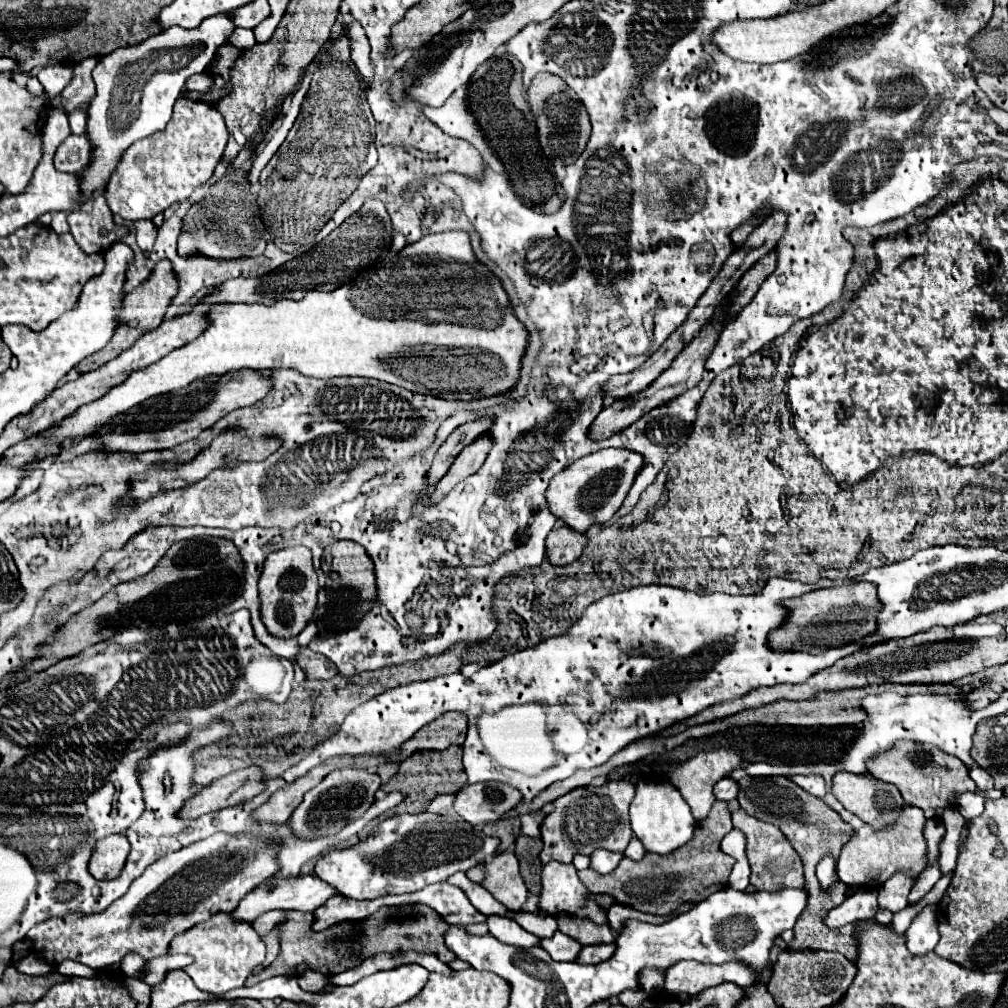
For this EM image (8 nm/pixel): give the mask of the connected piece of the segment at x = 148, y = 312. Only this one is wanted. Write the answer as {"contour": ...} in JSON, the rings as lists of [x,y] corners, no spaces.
{"contour":[[[161,259],[161,261],[155,265],[155,269],[151,271],[151,275],[149,275],[143,283],[139,283],[129,295],[125,295],[125,299],[123,299],[125,309],[123,309],[123,313],[121,313],[121,325],[119,325],[119,329],[115,331],[115,335],[111,337],[111,343],[107,343],[107,347],[103,347],[103,351],[99,351],[99,353],[87,357],[83,363],[79,363],[77,369],[79,369],[81,373],[87,373],[87,371],[91,371],[91,369],[97,369],[99,365],[103,365],[103,363],[115,359],[121,351],[129,349],[141,335],[145,335],[145,333],[157,329],[157,327],[163,323],[165,311],[167,311],[167,307],[171,305],[171,301],[173,301],[173,297],[177,295],[177,291],[179,291],[179,279],[177,279],[177,275],[175,275],[175,271],[173,271],[173,265],[171,265],[169,259]]]}

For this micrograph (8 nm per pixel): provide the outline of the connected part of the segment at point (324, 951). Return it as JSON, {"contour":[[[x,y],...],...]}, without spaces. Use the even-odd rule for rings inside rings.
{"contour":[[[415,905],[411,907],[413,915],[407,915],[403,907],[381,907],[375,911],[375,915],[361,919],[361,921],[347,921],[331,925],[325,931],[313,931],[311,921],[315,917],[311,913],[301,911],[287,911],[287,919],[281,925],[281,949],[277,959],[267,965],[263,971],[247,977],[245,985],[255,985],[263,979],[275,977],[275,975],[289,975],[289,977],[301,977],[305,971],[317,971],[327,977],[337,975],[341,971],[357,967],[357,963],[365,961],[367,957],[375,953],[391,953],[399,955],[405,951],[417,951],[417,953],[431,953],[437,955],[443,963],[451,963],[457,959],[457,955],[451,955],[447,947],[443,945],[443,931],[447,931],[447,921],[431,907],[427,905]],[[337,939],[341,947],[333,947],[331,941]]]}

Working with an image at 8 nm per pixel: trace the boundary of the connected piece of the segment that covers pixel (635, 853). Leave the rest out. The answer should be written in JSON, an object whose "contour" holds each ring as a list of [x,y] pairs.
{"contour":[[[633,837],[631,839],[631,843],[627,845],[627,849],[625,849],[625,857],[629,857],[629,859],[633,859],[633,861],[639,861],[639,859],[643,859],[645,857],[645,847],[643,847],[643,843],[637,839],[637,837]]]}

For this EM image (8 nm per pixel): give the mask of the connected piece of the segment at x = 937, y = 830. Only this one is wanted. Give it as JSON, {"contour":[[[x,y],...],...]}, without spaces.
{"contour":[[[929,819],[927,825],[925,825],[925,839],[927,839],[927,845],[929,845],[929,863],[935,859],[935,855],[937,855],[937,843],[939,843],[939,839],[943,835],[945,835],[943,823]]]}

